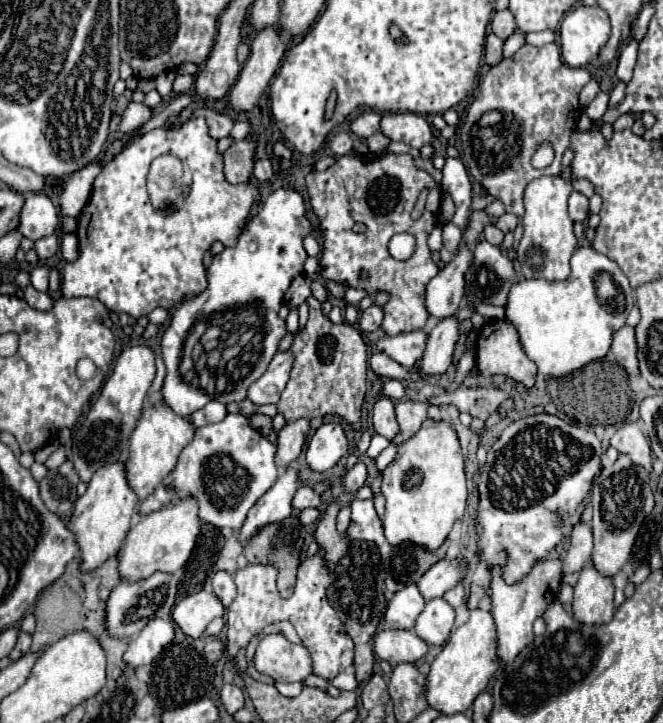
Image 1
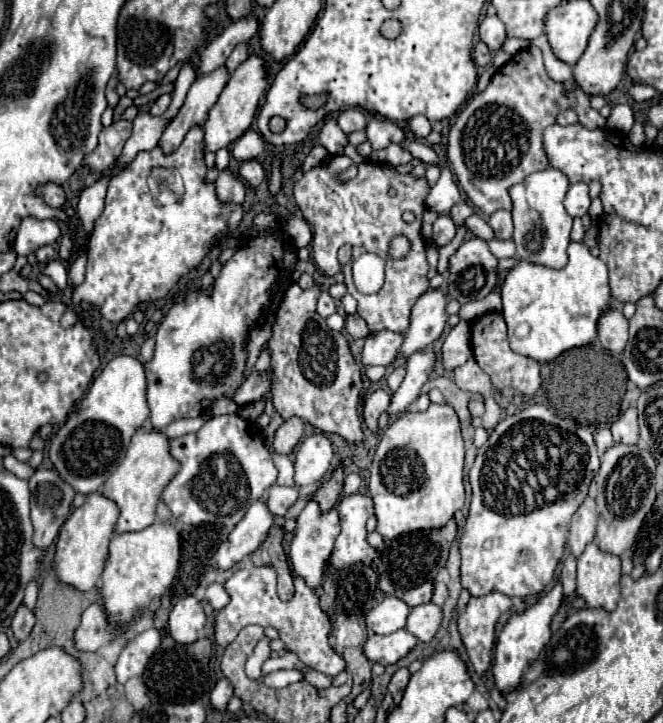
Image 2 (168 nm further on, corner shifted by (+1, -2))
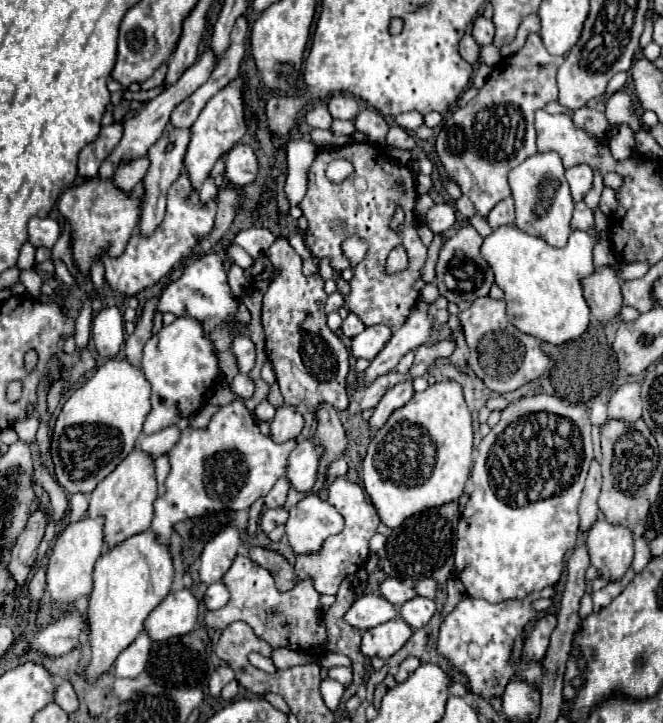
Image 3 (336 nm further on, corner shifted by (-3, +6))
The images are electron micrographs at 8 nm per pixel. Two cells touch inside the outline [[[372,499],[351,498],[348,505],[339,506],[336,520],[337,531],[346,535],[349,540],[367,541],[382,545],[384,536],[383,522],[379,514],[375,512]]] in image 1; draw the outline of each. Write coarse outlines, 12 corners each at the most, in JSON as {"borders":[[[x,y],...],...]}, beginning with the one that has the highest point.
{"borders":[[[351,498],[349,540],[372,542],[386,538],[372,499]],[[349,505],[339,506],[336,527],[346,535],[351,524]]]}

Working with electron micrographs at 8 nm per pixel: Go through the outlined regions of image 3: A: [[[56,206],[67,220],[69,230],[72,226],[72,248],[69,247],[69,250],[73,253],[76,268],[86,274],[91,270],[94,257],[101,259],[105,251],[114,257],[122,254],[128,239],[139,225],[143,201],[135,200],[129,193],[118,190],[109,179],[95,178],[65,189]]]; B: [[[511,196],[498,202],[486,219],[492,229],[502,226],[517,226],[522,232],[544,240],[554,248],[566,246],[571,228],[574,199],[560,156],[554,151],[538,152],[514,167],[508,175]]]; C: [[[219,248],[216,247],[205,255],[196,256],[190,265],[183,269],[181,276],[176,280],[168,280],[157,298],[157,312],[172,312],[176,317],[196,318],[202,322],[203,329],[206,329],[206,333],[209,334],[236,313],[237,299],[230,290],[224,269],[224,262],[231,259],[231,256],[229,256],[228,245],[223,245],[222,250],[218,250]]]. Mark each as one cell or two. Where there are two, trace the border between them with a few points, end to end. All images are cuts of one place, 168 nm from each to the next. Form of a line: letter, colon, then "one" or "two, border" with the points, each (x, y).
A: one
B: two, border (511, 196), (514, 202), (515, 224)
C: one

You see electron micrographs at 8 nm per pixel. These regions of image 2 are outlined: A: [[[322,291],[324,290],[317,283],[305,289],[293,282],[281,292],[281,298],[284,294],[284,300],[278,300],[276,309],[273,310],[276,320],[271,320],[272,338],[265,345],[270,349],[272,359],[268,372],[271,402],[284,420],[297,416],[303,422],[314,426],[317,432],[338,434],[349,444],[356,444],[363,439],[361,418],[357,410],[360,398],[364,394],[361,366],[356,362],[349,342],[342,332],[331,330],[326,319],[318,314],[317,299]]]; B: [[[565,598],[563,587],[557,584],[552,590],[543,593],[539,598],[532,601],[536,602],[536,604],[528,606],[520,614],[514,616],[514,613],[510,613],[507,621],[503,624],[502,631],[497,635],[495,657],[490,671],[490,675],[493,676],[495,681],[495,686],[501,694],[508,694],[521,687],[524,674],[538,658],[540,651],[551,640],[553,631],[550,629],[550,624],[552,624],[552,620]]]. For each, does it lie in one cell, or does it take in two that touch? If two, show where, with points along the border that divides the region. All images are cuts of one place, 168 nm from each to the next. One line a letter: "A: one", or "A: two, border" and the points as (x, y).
A: one
B: one

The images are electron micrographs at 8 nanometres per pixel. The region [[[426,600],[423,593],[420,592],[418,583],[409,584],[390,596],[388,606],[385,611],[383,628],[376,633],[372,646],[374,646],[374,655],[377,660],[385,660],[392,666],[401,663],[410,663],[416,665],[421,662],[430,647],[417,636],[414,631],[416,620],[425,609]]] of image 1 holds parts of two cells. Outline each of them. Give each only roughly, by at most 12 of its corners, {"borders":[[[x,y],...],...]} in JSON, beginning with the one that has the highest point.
{"borders":[[[418,583],[390,596],[383,626],[414,631],[426,600]],[[385,627],[375,658],[416,665],[430,649],[416,631]]]}

